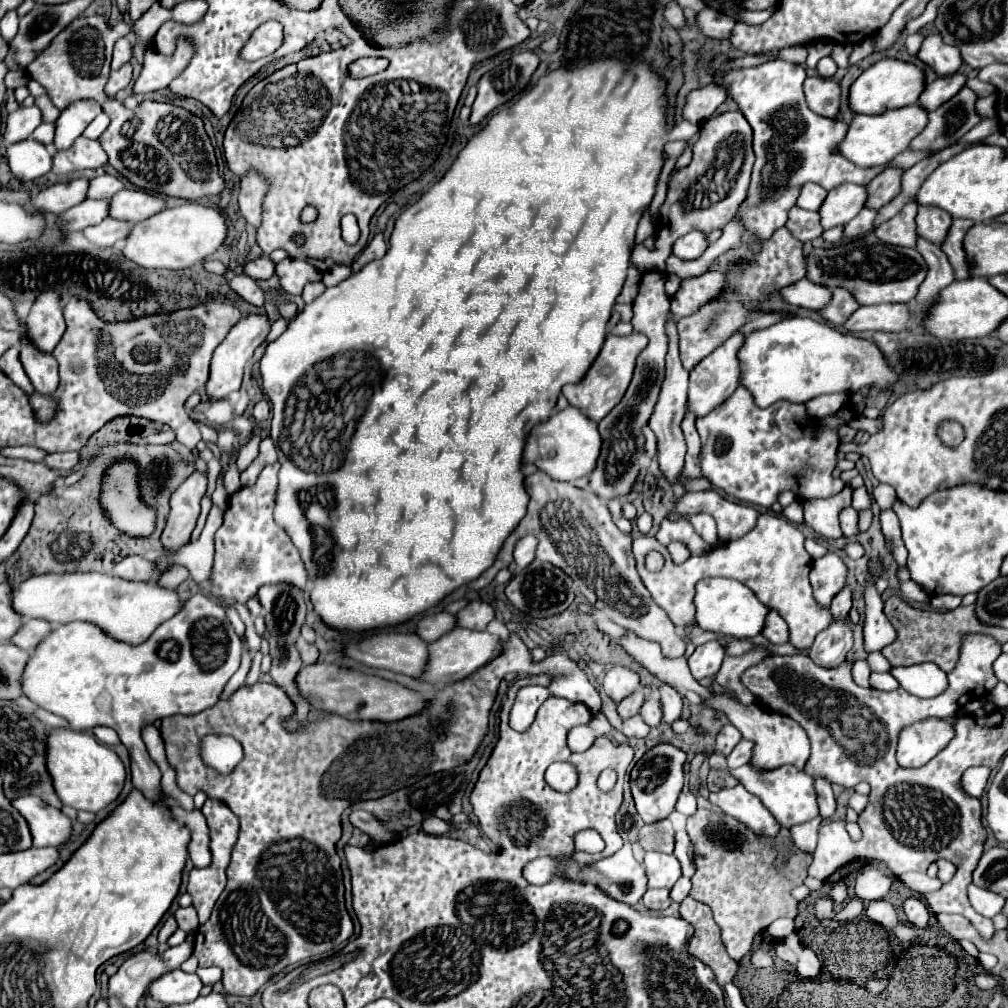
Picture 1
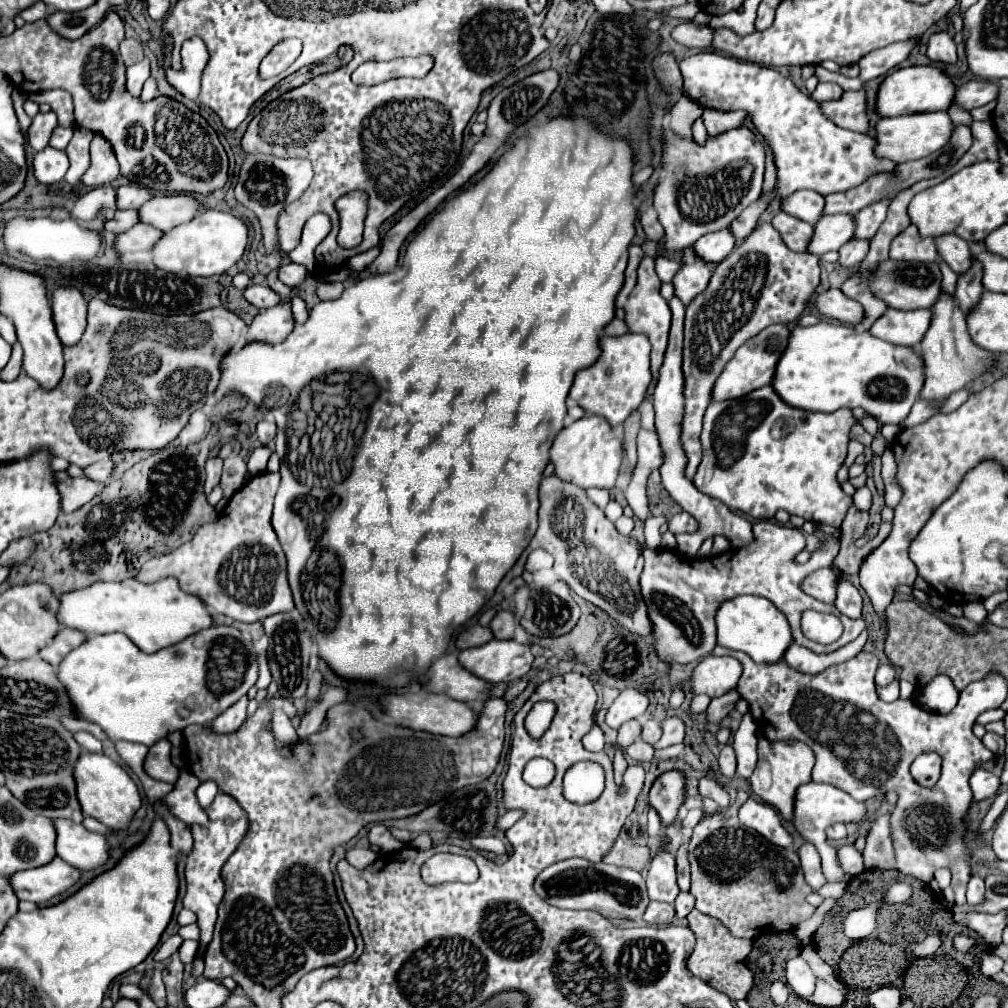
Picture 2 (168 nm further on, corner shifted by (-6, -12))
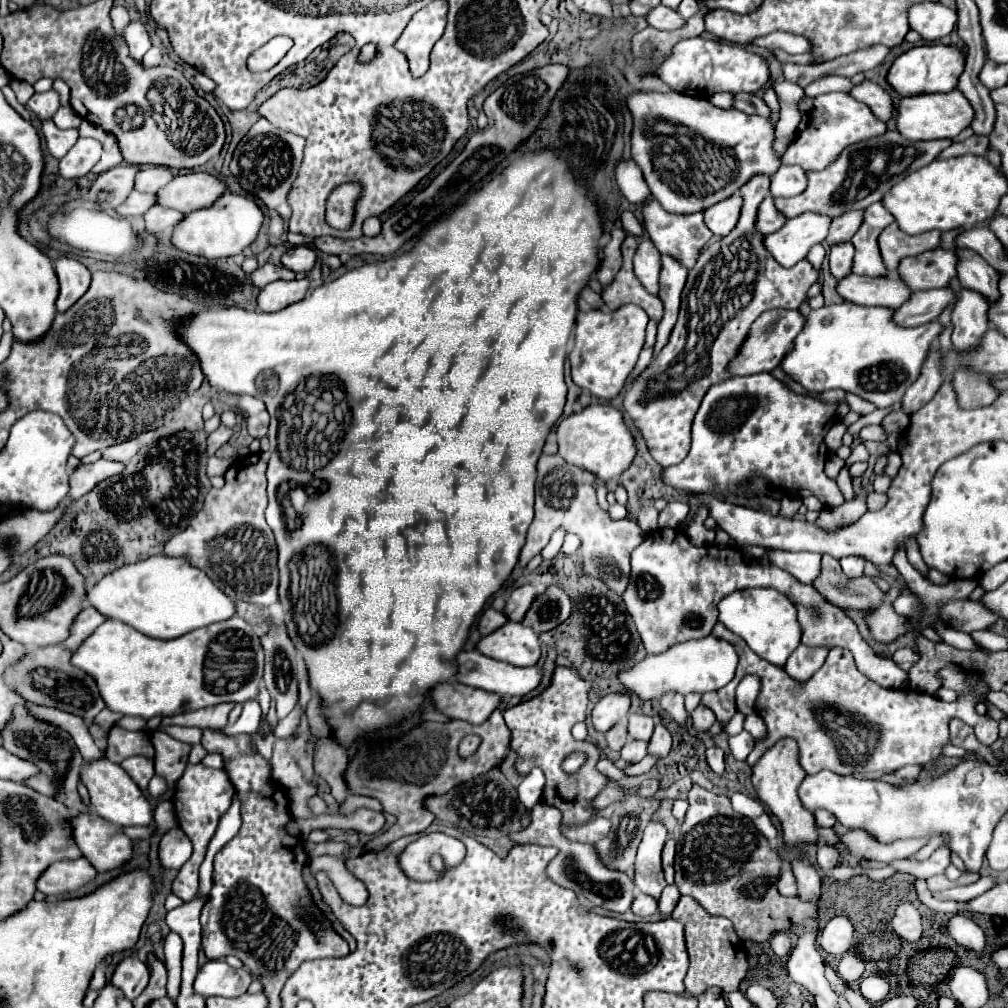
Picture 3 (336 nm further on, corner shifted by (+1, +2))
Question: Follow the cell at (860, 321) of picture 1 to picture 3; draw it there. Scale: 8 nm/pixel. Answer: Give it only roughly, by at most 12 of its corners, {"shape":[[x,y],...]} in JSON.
{"shape":[[952,288],[914,292],[896,310],[902,326],[936,320],[954,306]]}

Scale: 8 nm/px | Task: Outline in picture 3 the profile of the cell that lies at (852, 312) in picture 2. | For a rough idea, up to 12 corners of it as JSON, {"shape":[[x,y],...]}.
{"shape":[[850,274],[838,294],[860,306],[900,308],[912,294],[898,274]]}

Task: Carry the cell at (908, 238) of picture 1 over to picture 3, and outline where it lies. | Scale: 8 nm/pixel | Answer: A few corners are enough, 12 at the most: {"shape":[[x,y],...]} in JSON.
{"shape":[[898,224],[878,236],[888,272],[906,256],[940,246],[942,232],[906,236]]}

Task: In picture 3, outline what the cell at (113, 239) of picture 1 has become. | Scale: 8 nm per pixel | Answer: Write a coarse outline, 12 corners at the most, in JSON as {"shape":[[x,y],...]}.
{"shape":[[156,205],[144,216],[145,231],[162,250],[186,214]]}

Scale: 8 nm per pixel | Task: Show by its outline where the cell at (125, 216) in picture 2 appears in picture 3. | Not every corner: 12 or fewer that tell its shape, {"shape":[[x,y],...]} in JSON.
{"shape":[[132,192],[116,212],[122,218],[138,218],[156,206],[154,194]]}

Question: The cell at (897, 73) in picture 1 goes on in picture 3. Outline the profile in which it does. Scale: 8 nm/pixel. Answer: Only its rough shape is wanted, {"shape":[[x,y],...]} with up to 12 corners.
{"shape":[[924,44],[898,56],[888,82],[902,96],[950,92],[964,52]]}

